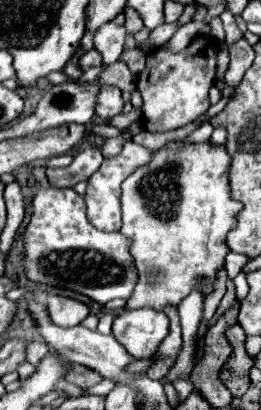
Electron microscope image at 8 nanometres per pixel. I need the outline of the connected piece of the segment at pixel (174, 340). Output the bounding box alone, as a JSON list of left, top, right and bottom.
[146,309,182,379]

